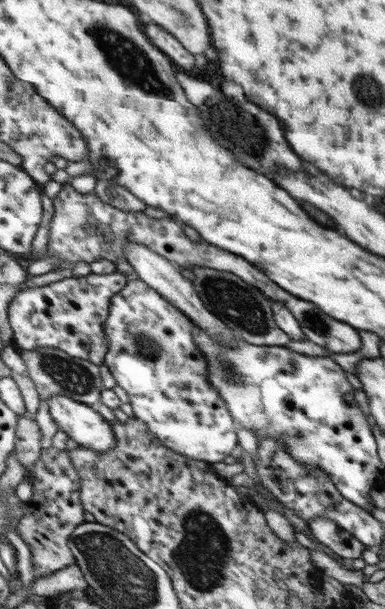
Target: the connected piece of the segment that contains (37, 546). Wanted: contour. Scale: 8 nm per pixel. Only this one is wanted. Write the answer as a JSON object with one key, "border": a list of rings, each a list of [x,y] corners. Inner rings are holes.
{"border":[[[52,446],[48,452],[43,452],[40,462],[36,464],[34,477],[34,499],[24,502],[26,517],[20,521],[18,530],[35,552],[32,557],[34,574],[44,577],[64,570],[68,565],[77,564],[70,540],[76,529],[86,523],[86,508],[82,502],[82,478],[67,449],[60,450]]]}

